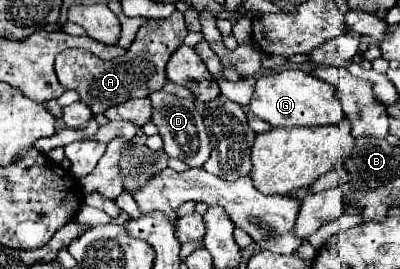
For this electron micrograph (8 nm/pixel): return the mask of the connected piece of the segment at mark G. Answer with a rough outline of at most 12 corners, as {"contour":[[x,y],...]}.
{"contour":[[301,70],[257,76],[249,108],[271,126],[345,116],[335,88]]}

